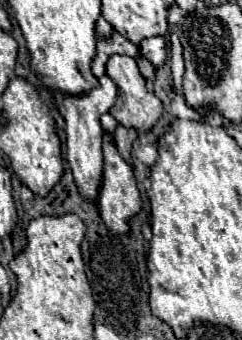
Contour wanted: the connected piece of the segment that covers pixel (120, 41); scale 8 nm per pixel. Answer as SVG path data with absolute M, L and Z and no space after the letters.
M115 29L111 31L109 37L99 39L99 51L93 59L93 73L97 77L101 77L101 73L105 73L105 63L111 55L129 55L129 57L137 57L139 49L135 43L131 43L127 37L123 37L121 33L117 33Z

